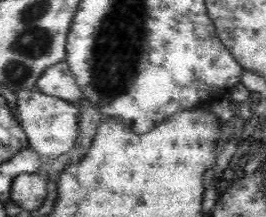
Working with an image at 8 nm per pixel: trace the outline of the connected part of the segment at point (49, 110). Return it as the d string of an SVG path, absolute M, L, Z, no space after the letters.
M36 88L19 90L16 98L20 126L33 151L43 156L59 157L75 147L80 124L80 112L76 103L49 96Z

